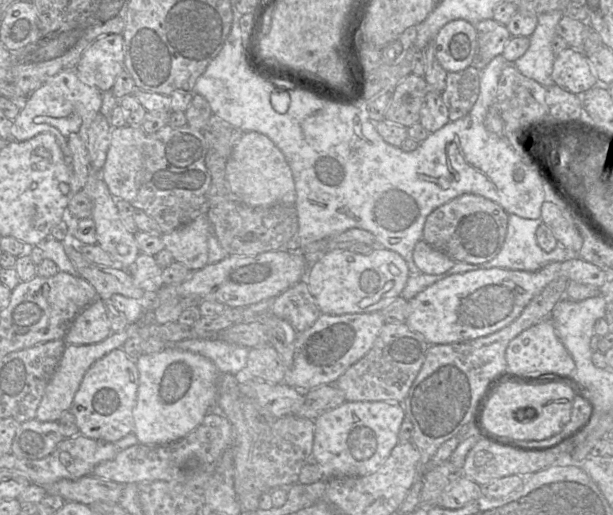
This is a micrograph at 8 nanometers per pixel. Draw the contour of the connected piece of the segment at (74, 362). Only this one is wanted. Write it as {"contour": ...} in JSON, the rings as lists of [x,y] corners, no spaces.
{"contour":[[[129,323],[120,332],[112,332],[106,339],[99,343],[88,345],[68,344],[62,354],[57,368],[48,382],[41,401],[37,407],[35,418],[42,422],[58,421],[64,411],[70,410],[74,396],[80,387],[82,379],[98,359],[107,355],[114,349],[122,348],[124,343],[135,333],[137,333],[141,323]]]}

